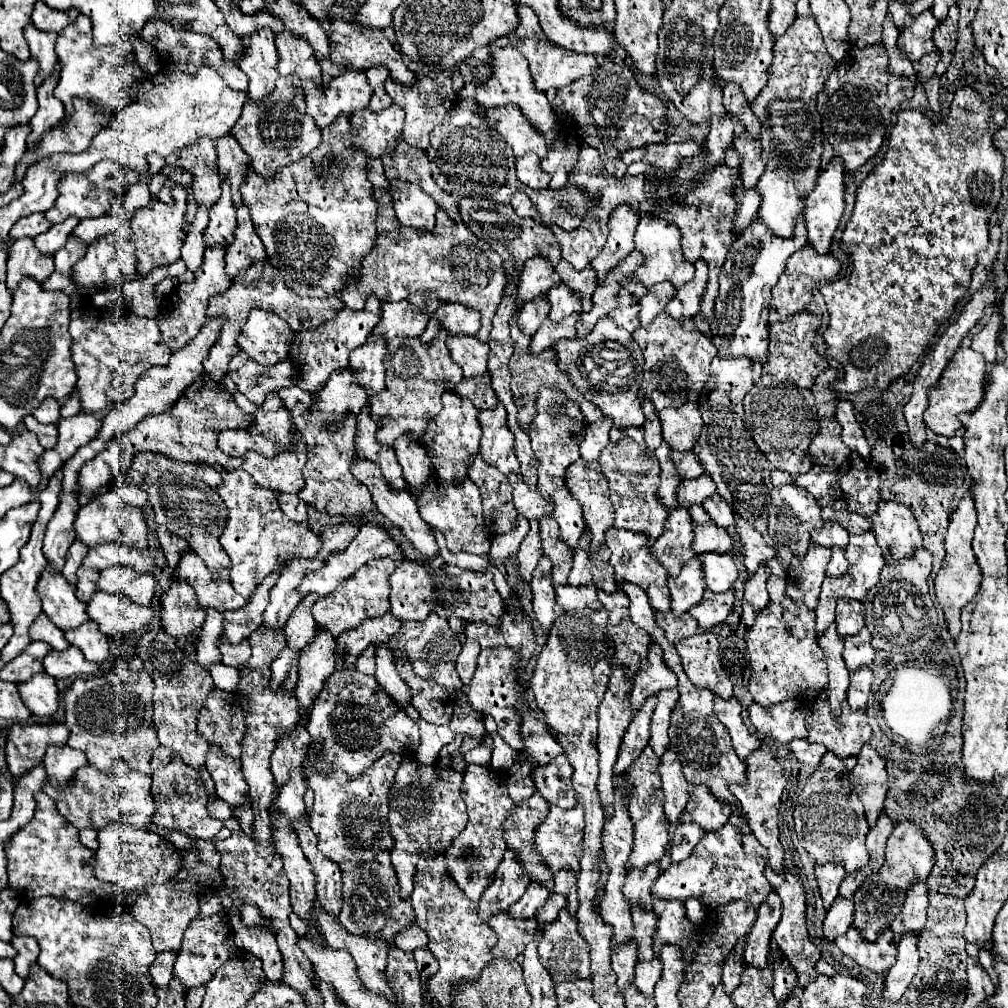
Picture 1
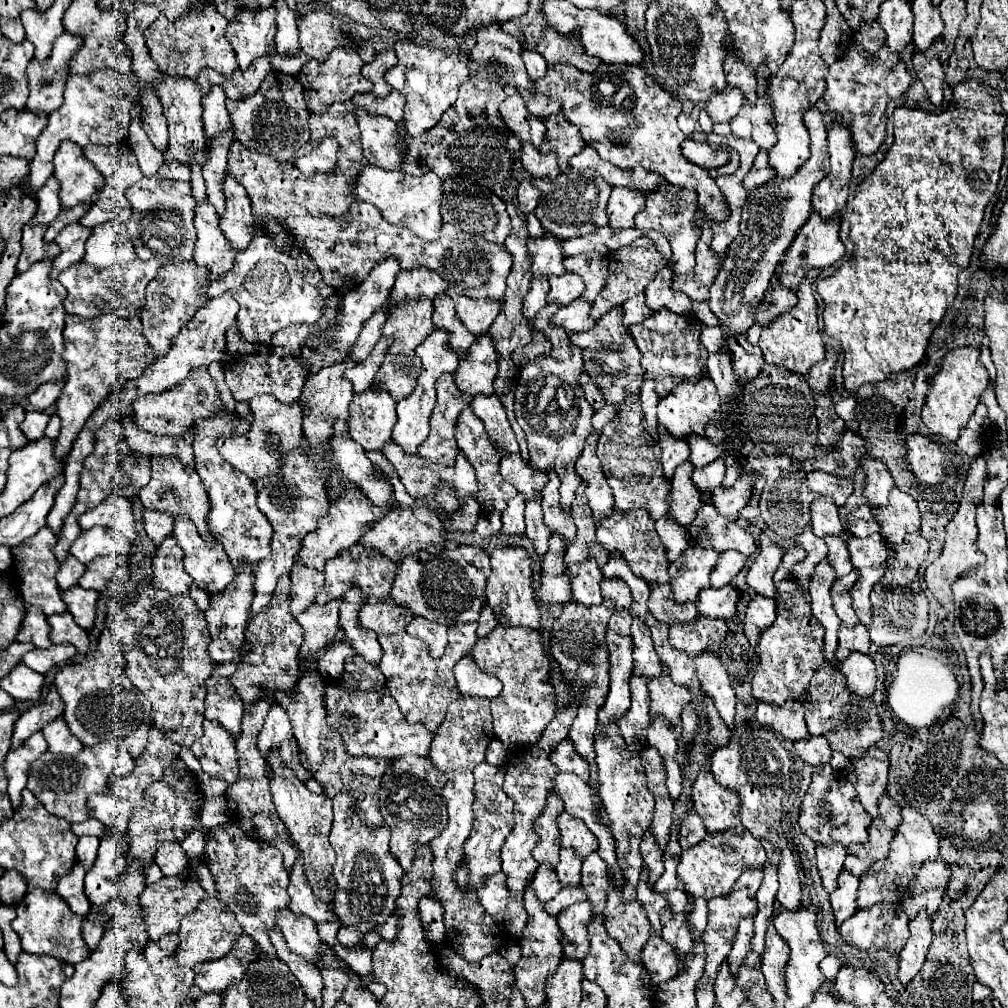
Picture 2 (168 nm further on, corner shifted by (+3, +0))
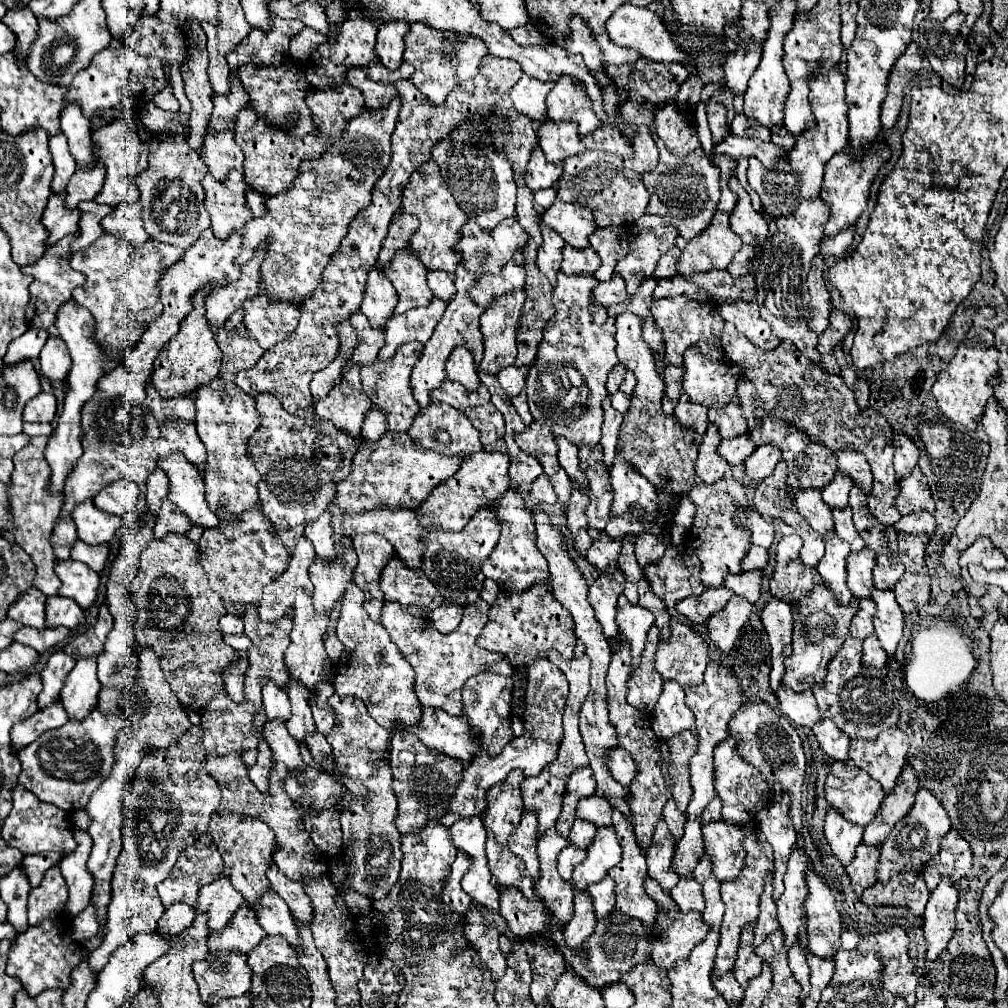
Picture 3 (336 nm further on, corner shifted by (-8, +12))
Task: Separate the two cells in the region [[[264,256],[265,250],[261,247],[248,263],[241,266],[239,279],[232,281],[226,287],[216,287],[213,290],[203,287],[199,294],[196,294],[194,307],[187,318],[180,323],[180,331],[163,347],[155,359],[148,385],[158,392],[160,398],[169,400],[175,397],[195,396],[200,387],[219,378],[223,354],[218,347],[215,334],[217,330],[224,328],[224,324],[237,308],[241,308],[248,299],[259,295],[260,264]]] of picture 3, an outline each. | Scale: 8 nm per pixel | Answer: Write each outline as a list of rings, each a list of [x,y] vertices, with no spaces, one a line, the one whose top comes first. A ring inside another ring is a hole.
[[[261,247],[248,263],[241,266],[239,279],[226,287],[216,287],[205,296],[205,317],[210,330],[216,333],[224,328],[224,324],[237,308],[241,308],[248,299],[259,295],[260,264],[264,256],[265,250]]]
[[[203,287],[199,294],[196,294],[194,307],[187,318],[180,323],[180,331],[163,347],[155,359],[148,385],[152,386],[164,400],[195,396],[200,387],[219,378],[223,354],[216,342],[216,333],[210,330],[205,317],[204,300],[209,292],[209,287]]]

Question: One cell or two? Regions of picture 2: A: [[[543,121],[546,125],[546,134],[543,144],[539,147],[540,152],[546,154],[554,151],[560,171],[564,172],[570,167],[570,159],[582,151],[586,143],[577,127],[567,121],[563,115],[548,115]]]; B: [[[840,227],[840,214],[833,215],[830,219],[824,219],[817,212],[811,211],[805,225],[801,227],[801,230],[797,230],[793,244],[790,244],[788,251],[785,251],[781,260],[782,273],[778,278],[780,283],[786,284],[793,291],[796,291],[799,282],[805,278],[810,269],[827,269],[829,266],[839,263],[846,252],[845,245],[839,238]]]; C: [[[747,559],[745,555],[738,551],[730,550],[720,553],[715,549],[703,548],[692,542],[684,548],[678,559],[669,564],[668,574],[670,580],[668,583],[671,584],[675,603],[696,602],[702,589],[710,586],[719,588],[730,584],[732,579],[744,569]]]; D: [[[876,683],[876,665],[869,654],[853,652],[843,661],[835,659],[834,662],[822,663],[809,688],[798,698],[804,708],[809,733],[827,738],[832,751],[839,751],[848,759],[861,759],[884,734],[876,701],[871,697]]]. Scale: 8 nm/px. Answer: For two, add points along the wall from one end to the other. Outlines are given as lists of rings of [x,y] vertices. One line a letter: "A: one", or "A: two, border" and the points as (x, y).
A: one
B: one
C: two, border (720, 553), (709, 575), (710, 585)
D: two, border (840, 661), (839, 668), (845, 679), (845, 685), (854, 693), (870, 696)

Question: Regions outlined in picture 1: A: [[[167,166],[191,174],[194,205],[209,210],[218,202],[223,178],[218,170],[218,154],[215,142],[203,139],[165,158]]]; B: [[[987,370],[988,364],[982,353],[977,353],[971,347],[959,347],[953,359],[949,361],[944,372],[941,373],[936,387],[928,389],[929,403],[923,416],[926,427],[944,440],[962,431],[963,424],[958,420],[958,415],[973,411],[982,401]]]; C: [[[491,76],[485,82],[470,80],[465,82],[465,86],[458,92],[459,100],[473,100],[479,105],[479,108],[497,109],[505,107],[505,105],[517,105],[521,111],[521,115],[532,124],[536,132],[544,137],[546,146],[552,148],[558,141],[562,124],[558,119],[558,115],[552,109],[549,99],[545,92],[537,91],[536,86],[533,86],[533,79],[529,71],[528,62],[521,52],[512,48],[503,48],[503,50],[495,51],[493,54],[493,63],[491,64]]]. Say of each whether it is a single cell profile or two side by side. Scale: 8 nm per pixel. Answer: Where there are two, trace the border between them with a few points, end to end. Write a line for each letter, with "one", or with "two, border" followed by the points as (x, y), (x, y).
A: one
B: one
C: one

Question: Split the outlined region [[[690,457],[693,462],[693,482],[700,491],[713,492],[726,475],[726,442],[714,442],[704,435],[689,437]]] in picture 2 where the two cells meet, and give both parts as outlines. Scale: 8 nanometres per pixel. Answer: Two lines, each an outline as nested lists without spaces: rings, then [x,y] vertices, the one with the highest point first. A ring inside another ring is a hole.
[[[704,435],[689,437],[690,457],[694,468],[705,467],[717,458],[725,457],[726,442],[714,442]]]
[[[722,457],[708,463],[705,467],[694,468],[692,479],[695,482],[695,486],[703,493],[713,492],[714,489],[719,488],[726,475],[727,462],[727,459]]]

